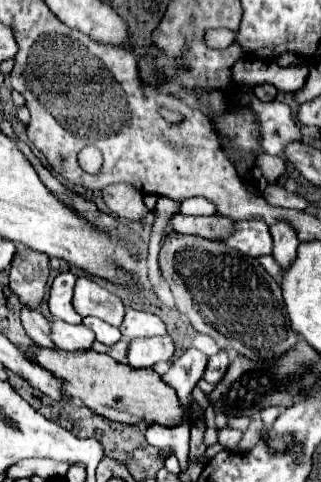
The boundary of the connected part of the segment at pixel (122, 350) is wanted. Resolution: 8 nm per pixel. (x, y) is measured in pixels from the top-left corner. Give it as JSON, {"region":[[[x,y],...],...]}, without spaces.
{"region":[[[120,340],[120,342],[116,342],[114,346],[104,346],[104,344],[96,342],[92,348],[94,348],[96,352],[102,352],[102,354],[112,356],[112,358],[118,360],[118,362],[126,362],[126,354],[128,354],[128,342],[126,342],[126,340]]]}

